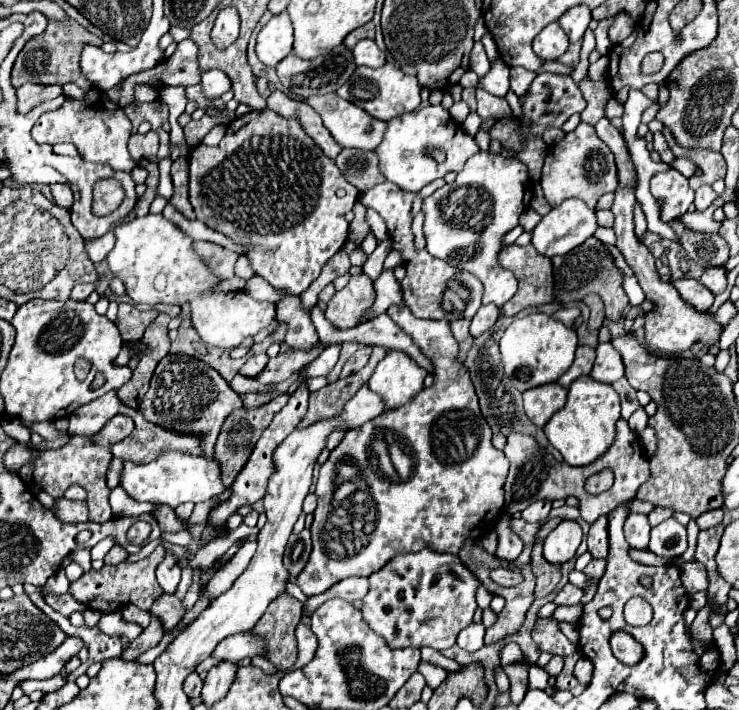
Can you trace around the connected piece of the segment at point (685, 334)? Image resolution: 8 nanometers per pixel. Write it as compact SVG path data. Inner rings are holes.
M603 117L597 125L597 135L599 139L609 145L611 153L615 155L615 163L617 163L617 177L619 177L619 185L615 189L615 201L613 201L613 215L615 215L615 235L617 235L617 247L619 251L625 255L627 265L633 269L635 277L639 279L641 289L645 291L647 299L653 301L655 311L649 311L645 317L645 341L649 345L651 351L655 353L663 353L663 355L675 355L681 353L685 349L689 349L695 341L705 341L709 345L719 343L719 335L721 335L721 327L715 323L711 313L699 313L695 311L691 305L687 305L677 289L671 283L661 283L659 273L655 269L655 257L651 255L651 251L639 243L639 239L633 233L633 207L635 207L635 189L637 189L637 171L635 165L631 161L629 149L623 141L623 135L609 123L607 117Z

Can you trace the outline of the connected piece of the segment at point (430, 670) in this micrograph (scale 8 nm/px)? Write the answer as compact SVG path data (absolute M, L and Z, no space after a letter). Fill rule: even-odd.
M421 661L421 663L419 663L419 673L425 677L427 685L437 687L437 685L441 685L441 683L447 679L447 673L449 673L449 671L443 669L443 667L437 667L437 665L433 665L433 663Z

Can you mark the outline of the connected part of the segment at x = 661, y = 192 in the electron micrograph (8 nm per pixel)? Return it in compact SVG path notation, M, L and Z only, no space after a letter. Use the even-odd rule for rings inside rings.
M677 171L655 173L651 177L651 193L655 199L661 199L661 221L669 223L671 219L683 215L693 203L695 191L689 187L687 177Z

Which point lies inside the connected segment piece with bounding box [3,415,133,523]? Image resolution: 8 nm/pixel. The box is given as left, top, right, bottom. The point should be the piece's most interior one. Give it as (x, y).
(83, 460)

